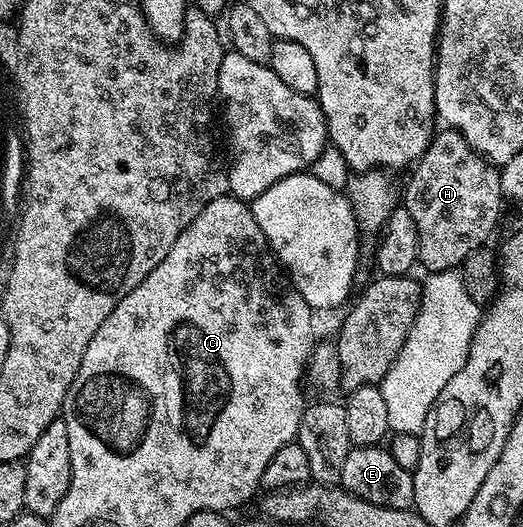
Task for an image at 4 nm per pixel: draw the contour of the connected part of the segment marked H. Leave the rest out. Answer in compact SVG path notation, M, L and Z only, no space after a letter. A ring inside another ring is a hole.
M442 128L434 132L433 142L412 166L409 175L403 208L411 211L411 219L415 219L415 231L419 231L417 260L420 268L425 268L429 273L457 269L467 259L467 255L471 255L471 251L482 248L488 242L485 240L492 235L493 228L501 217L503 194L500 168L480 157L456 129Z

